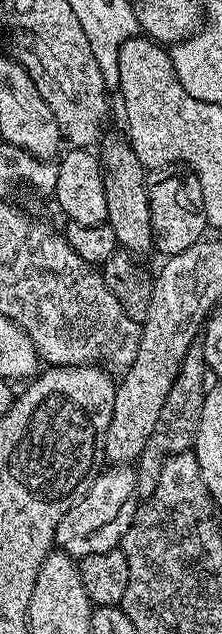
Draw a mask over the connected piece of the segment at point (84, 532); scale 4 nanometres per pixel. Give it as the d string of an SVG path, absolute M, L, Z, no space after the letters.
M117 464L105 471L98 471L91 490L75 506L60 513L57 527L56 547L74 558L91 554L103 554L116 549L127 530L133 525L133 519L142 499L139 488L133 481L136 471L127 464Z

